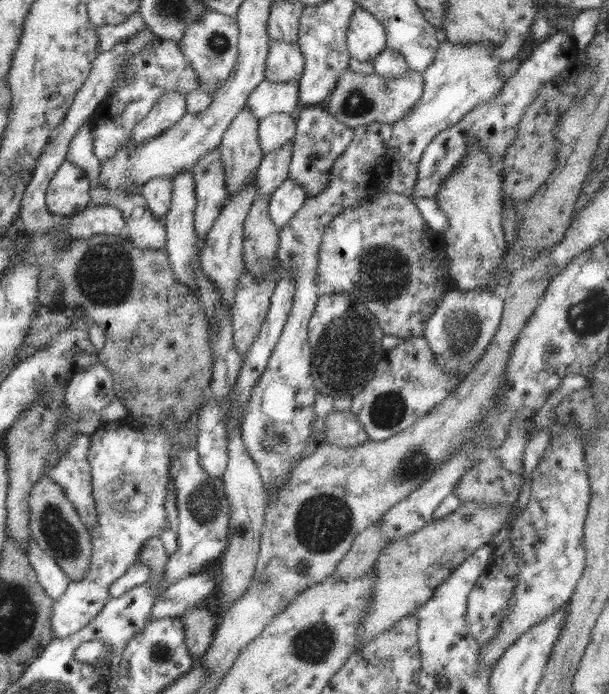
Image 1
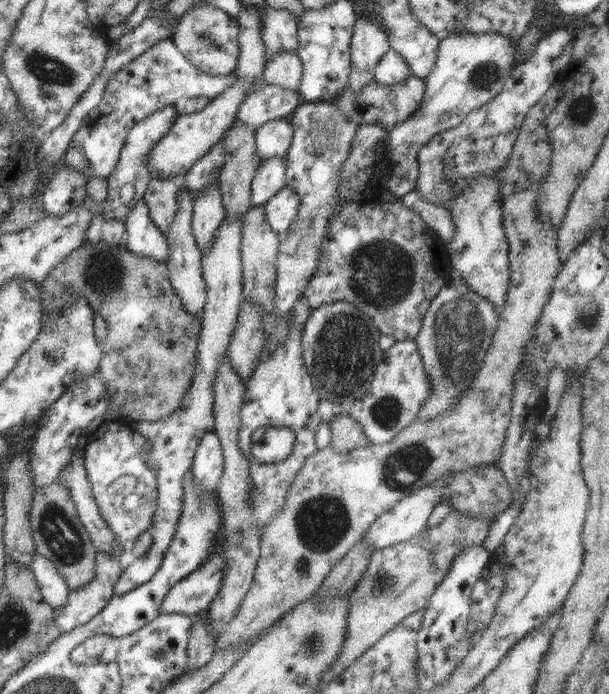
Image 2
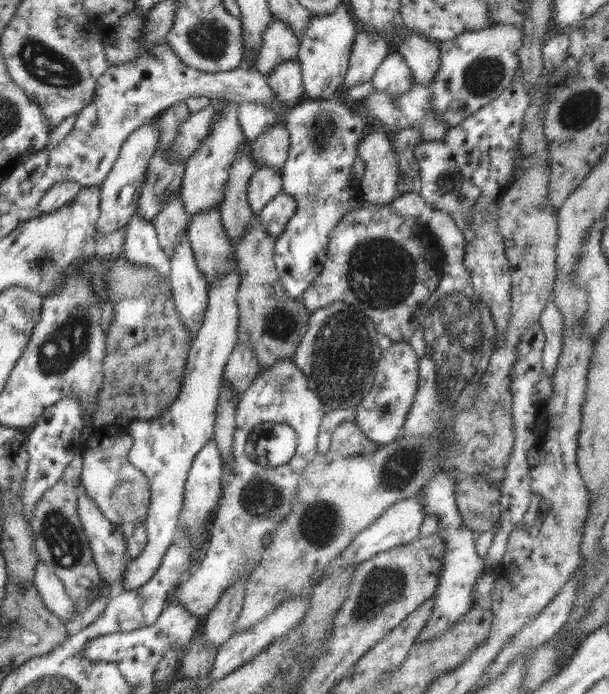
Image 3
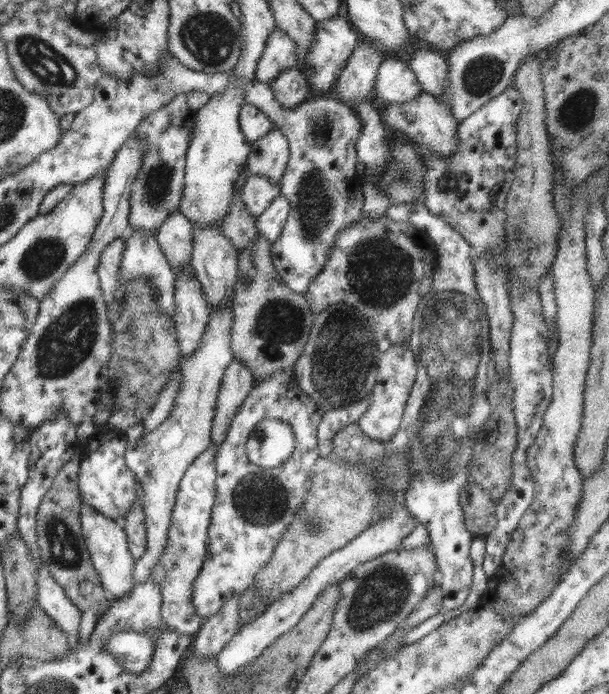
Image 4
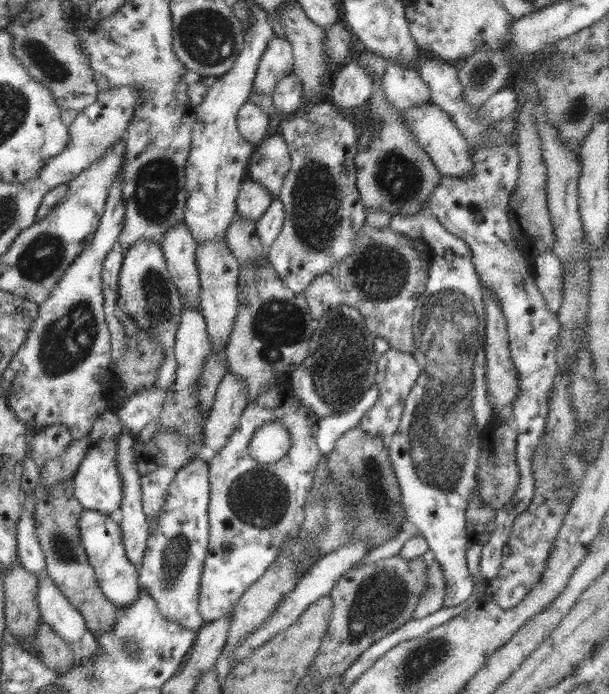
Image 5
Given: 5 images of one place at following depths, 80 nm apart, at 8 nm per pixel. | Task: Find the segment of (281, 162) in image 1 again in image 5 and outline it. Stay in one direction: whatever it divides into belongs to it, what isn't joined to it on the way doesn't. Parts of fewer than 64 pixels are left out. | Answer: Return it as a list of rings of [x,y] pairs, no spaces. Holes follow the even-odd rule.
[[[244,181],[240,187],[236,210],[242,218],[257,221],[273,200],[273,196],[259,182]]]

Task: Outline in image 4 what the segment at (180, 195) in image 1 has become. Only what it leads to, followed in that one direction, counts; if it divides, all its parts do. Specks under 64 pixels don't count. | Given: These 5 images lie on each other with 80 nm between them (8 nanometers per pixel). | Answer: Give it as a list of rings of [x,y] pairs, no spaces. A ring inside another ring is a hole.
[[[189,268],[175,272],[175,331],[182,360],[200,345],[209,323],[211,310],[195,273]]]

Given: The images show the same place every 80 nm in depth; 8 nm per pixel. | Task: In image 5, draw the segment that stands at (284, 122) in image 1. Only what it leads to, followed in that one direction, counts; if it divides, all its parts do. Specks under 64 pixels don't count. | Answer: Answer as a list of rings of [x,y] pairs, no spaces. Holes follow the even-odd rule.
[[[273,129],[253,147],[247,171],[254,182],[259,182],[273,198],[277,198],[290,167],[291,156],[287,144]]]

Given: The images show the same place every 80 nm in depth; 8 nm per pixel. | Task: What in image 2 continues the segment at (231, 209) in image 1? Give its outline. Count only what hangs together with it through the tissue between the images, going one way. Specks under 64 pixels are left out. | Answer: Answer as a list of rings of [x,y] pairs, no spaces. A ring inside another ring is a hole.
[[[227,216],[216,231],[212,243],[208,245],[202,257],[202,276],[207,286],[207,299],[201,316],[201,331],[197,344],[197,363],[193,368],[191,385],[183,398],[181,407],[176,409],[164,421],[134,421],[134,432],[146,437],[152,445],[150,454],[146,456],[146,463],[156,473],[158,491],[156,498],[156,516],[149,533],[152,535],[152,544],[149,551],[141,557],[134,558],[126,563],[124,572],[114,586],[113,593],[124,594],[131,592],[142,584],[146,584],[158,572],[162,564],[164,553],[168,550],[175,535],[184,488],[184,475],[193,464],[196,448],[202,437],[214,426],[215,414],[213,411],[214,393],[213,384],[219,364],[227,352],[228,345],[234,334],[237,318],[243,300],[243,266],[241,261],[242,246],[242,216]]]

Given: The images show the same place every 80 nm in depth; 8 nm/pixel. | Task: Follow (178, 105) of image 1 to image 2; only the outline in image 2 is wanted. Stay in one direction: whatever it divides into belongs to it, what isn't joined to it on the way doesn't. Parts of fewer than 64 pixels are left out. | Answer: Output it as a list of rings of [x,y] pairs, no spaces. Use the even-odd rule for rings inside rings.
[[[176,105],[164,107],[160,111],[148,115],[144,120],[135,124],[127,134],[124,146],[121,146],[120,158],[114,167],[114,170],[106,177],[107,179],[107,197],[101,206],[101,212],[106,218],[115,218],[116,220],[124,221],[125,216],[131,212],[131,208],[139,202],[146,192],[149,182],[151,182],[151,174],[147,167],[148,153],[156,146],[156,143],[169,131],[169,128],[174,124],[176,118],[180,116],[180,108]],[[130,184],[134,186],[134,197],[124,204],[120,199],[120,190]]]

